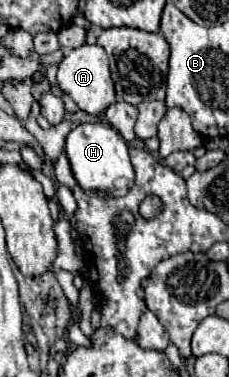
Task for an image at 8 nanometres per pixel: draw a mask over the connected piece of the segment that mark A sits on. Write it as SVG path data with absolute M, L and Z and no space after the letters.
M82 45L66 53L62 63L58 65L58 85L62 87L64 93L68 93L74 99L78 109L90 115L104 113L116 101L114 83L108 69L108 57L100 45Z

